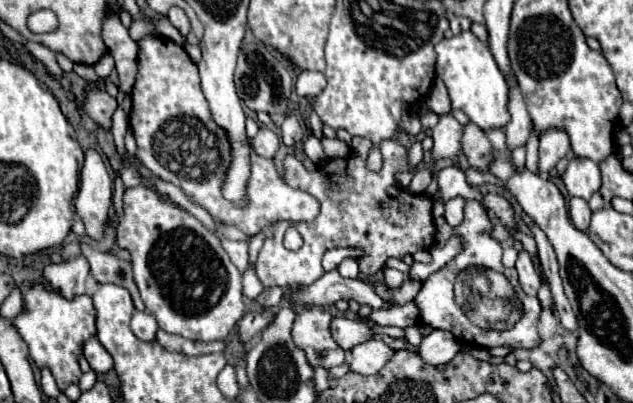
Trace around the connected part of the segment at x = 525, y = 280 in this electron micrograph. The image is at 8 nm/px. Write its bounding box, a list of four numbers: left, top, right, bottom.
[517,250,541,296]

